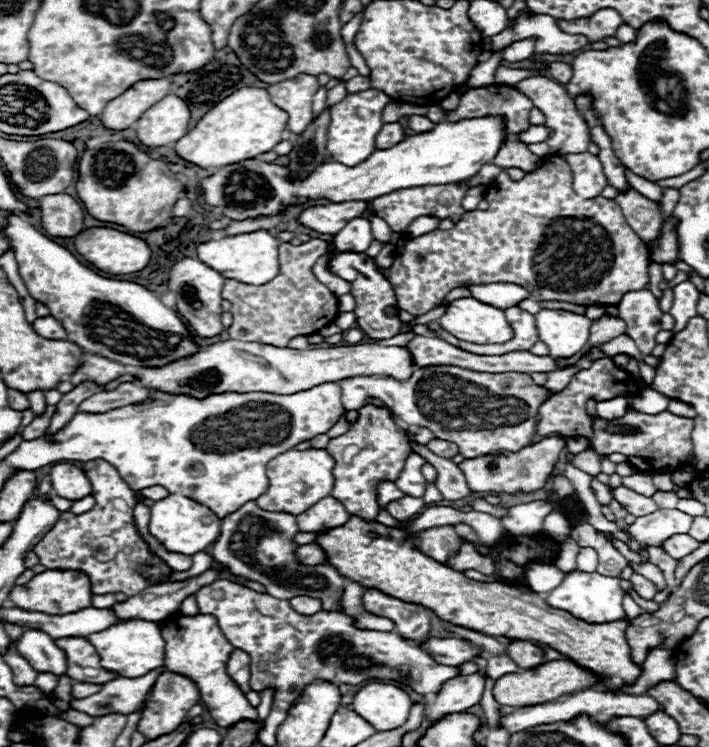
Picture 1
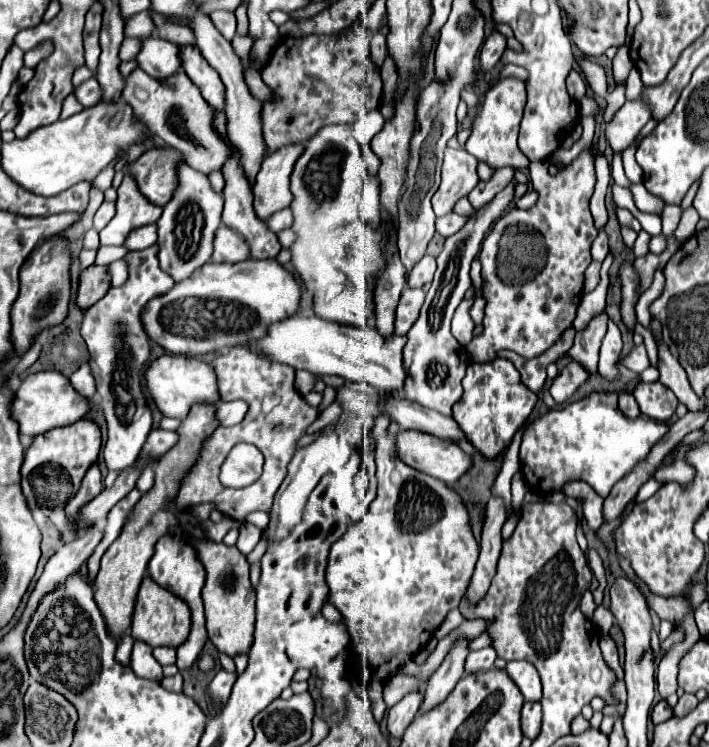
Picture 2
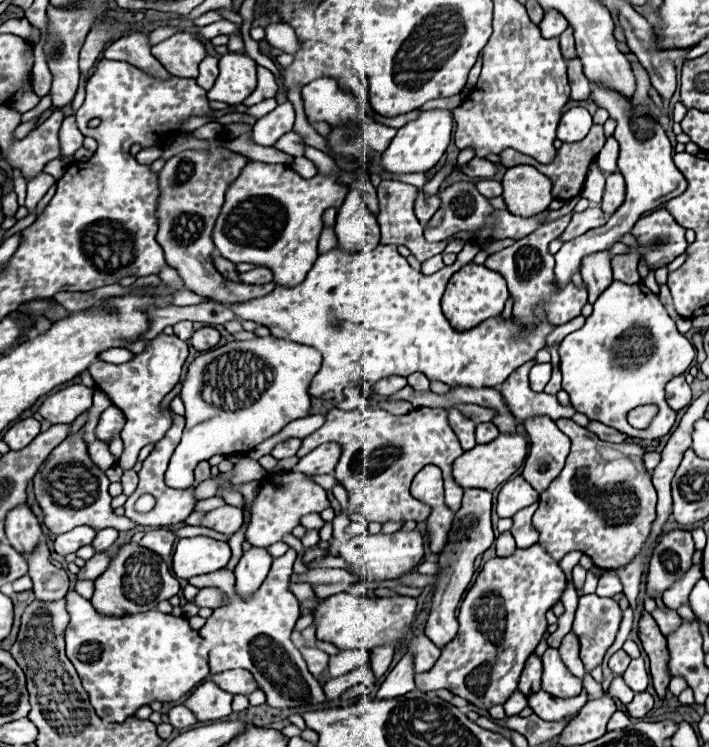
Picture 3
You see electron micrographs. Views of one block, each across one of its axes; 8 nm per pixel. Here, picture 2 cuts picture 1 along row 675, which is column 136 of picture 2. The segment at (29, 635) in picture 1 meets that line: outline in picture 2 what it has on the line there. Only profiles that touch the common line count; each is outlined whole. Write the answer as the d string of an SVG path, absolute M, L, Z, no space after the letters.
M144 36L136 62L152 78L168 78L170 74L180 70L178 46L156 36Z

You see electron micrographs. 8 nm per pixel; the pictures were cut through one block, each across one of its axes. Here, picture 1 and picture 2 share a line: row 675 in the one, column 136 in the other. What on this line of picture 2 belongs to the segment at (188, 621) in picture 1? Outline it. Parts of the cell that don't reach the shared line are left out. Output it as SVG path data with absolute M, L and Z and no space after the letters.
M126 174L122 186L118 188L116 216L100 232L100 242L110 246L122 246L130 230L146 224L154 224L162 214L162 208L152 204L144 194L140 194L132 174Z

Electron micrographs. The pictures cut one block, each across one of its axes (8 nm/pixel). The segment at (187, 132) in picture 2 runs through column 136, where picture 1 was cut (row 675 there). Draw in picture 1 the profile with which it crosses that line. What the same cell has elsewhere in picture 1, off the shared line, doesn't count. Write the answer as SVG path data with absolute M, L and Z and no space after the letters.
M70 638L70 640L56 640L56 644L68 656L68 676L74 682L90 682L90 684L106 684L118 674L108 672L100 666L98 654L94 646L86 638Z

